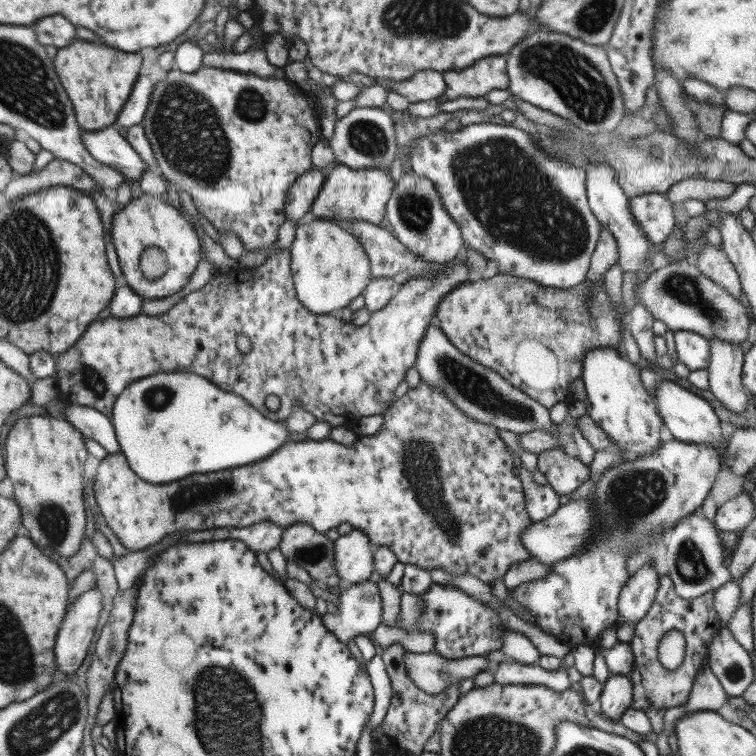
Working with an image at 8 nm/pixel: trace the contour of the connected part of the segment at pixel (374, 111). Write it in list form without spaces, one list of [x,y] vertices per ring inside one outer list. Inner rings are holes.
[[[355,108],[339,121],[335,122],[332,136],[327,139],[333,151],[333,158],[338,164],[348,166],[351,170],[361,168],[385,168],[388,170],[395,158],[394,123],[390,116],[380,108]]]

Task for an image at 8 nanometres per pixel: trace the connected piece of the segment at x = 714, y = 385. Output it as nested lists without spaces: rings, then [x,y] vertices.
[[[719,338],[709,340],[707,388],[733,415],[743,412],[747,404],[747,394],[741,384],[743,354],[739,344],[729,344]]]

